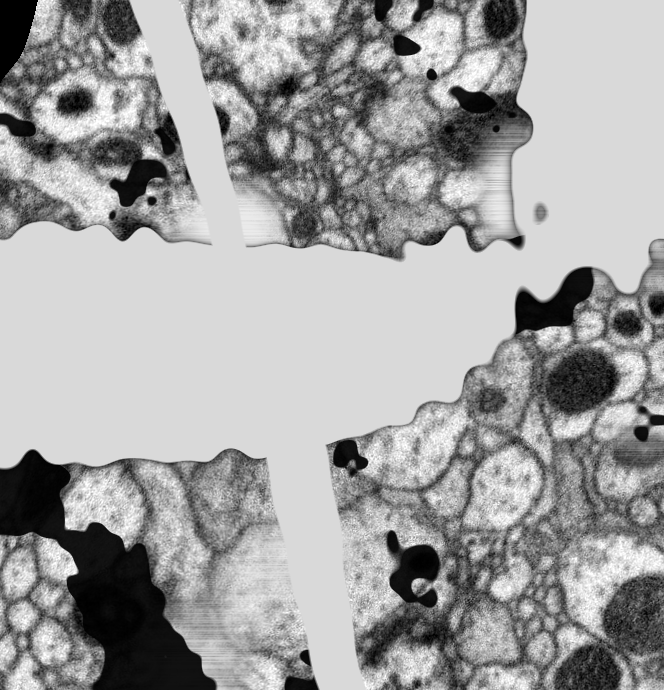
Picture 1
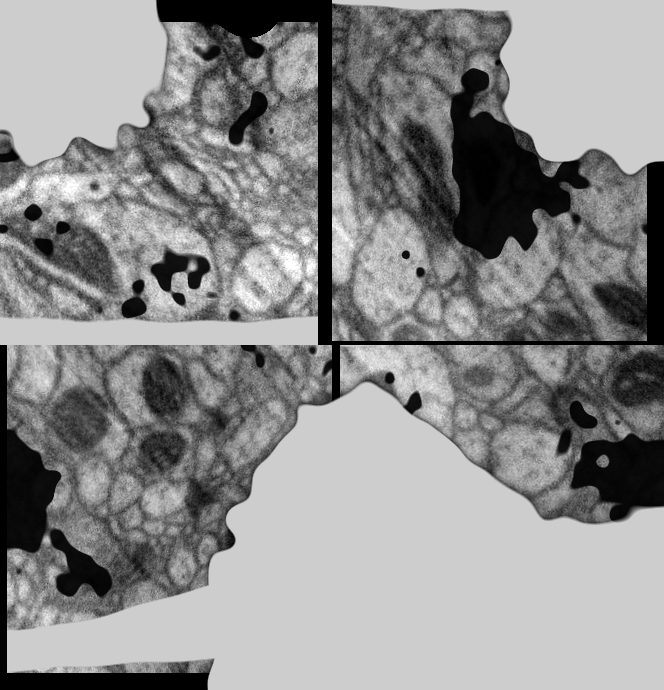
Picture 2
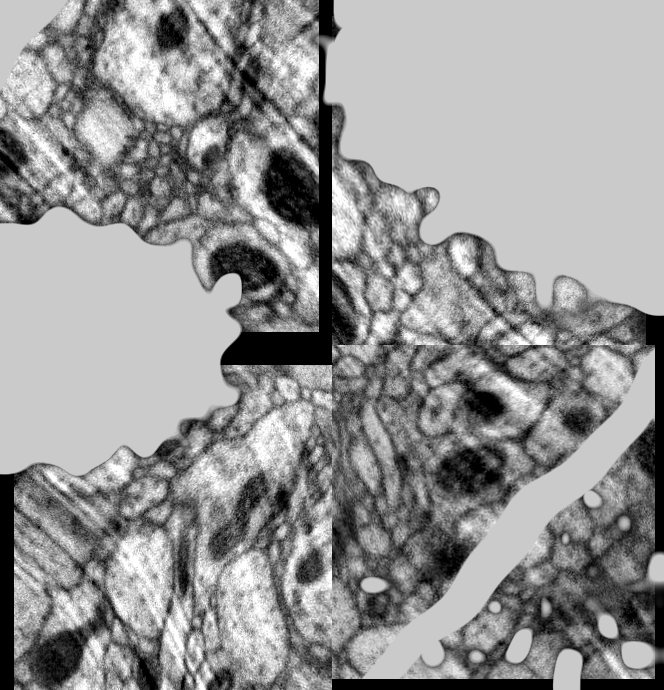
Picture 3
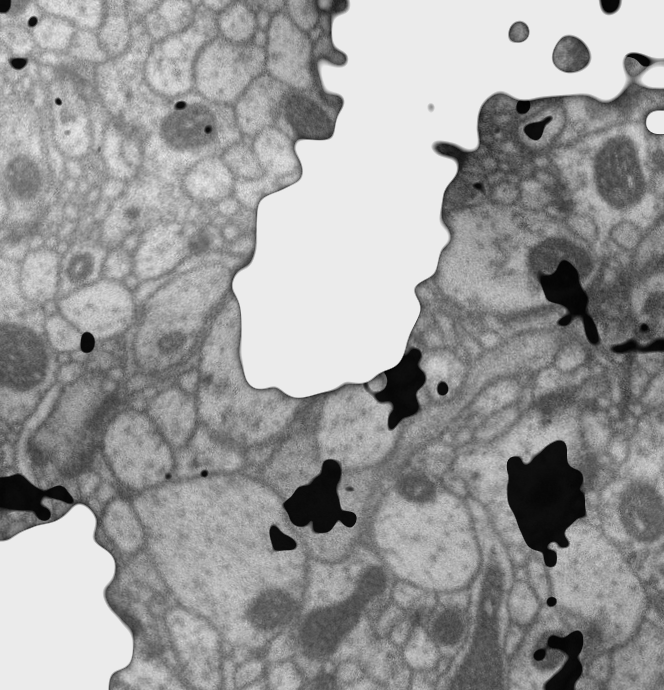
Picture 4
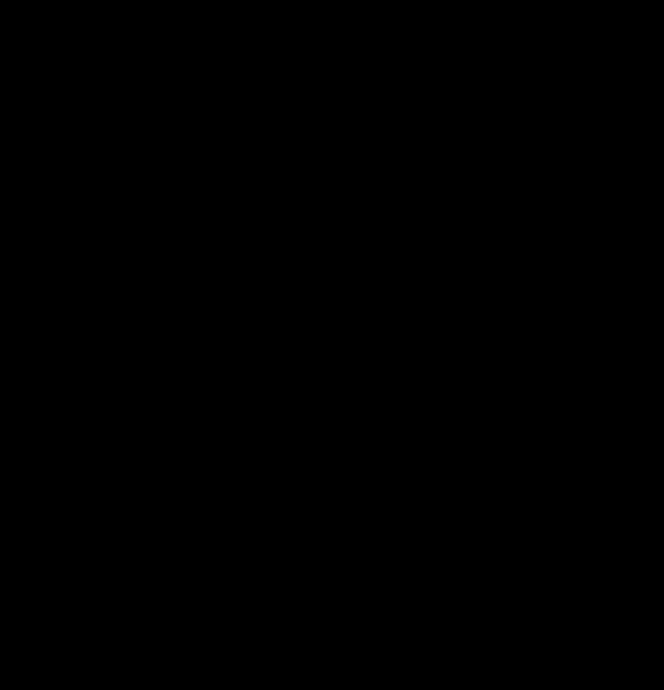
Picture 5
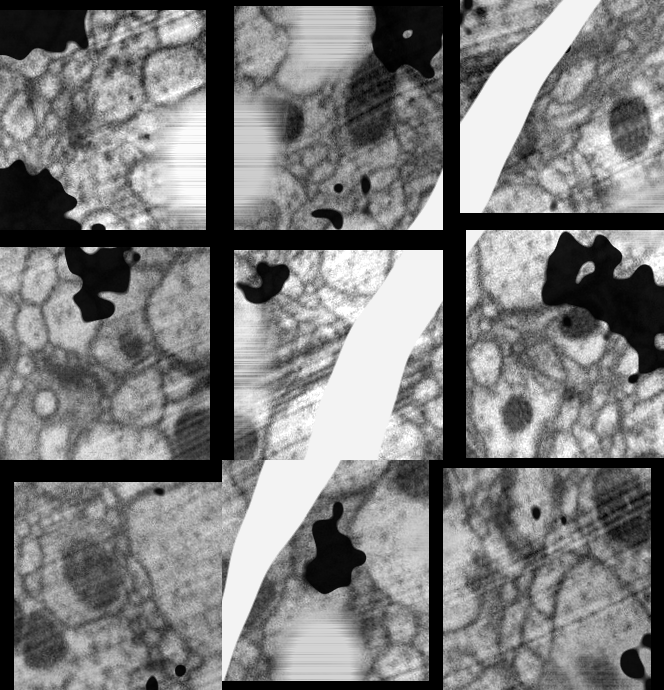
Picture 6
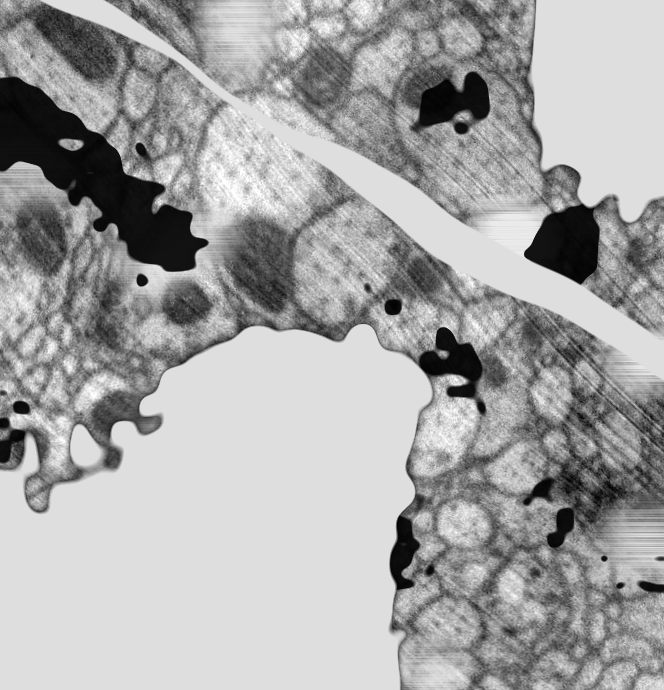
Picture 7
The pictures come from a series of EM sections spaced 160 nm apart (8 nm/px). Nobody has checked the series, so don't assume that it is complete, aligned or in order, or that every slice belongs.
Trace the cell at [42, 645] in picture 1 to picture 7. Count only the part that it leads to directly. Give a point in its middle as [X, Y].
[291, 41]

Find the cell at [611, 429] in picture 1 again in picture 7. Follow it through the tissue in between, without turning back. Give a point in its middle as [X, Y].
[585, 379]

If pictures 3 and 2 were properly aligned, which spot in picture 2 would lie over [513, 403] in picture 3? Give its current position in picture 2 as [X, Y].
[134, 384]

